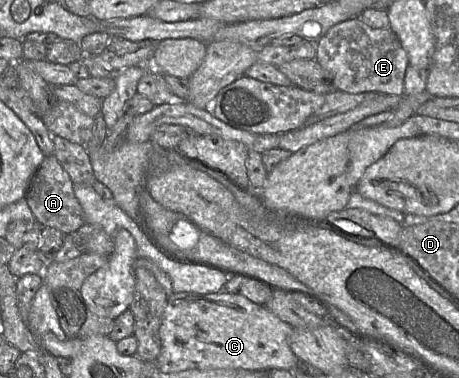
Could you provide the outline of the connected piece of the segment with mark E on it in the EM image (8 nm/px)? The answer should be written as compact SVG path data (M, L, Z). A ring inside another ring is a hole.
M355 17L331 27L316 42L316 48L315 60L332 75L335 90L362 95L403 95L408 55L389 27L373 29Z

